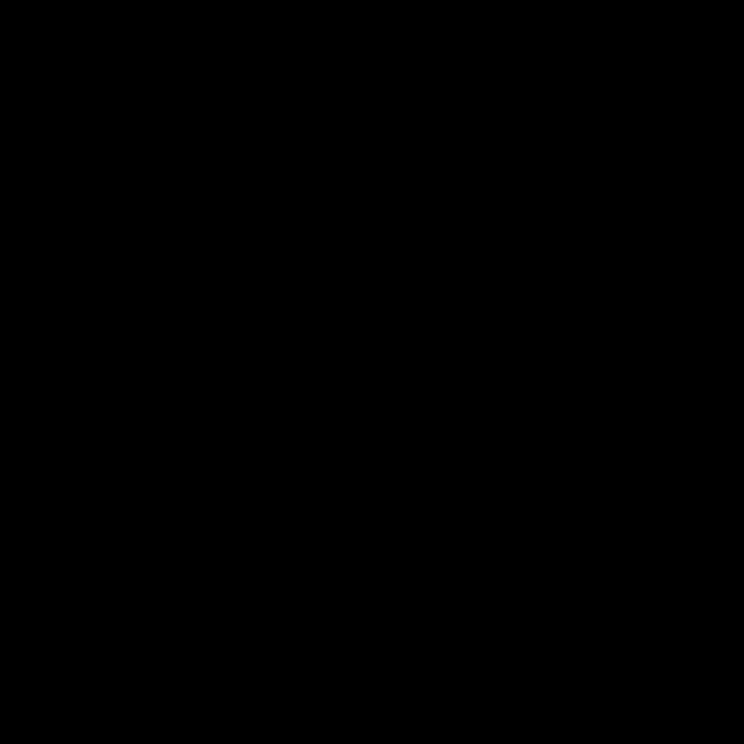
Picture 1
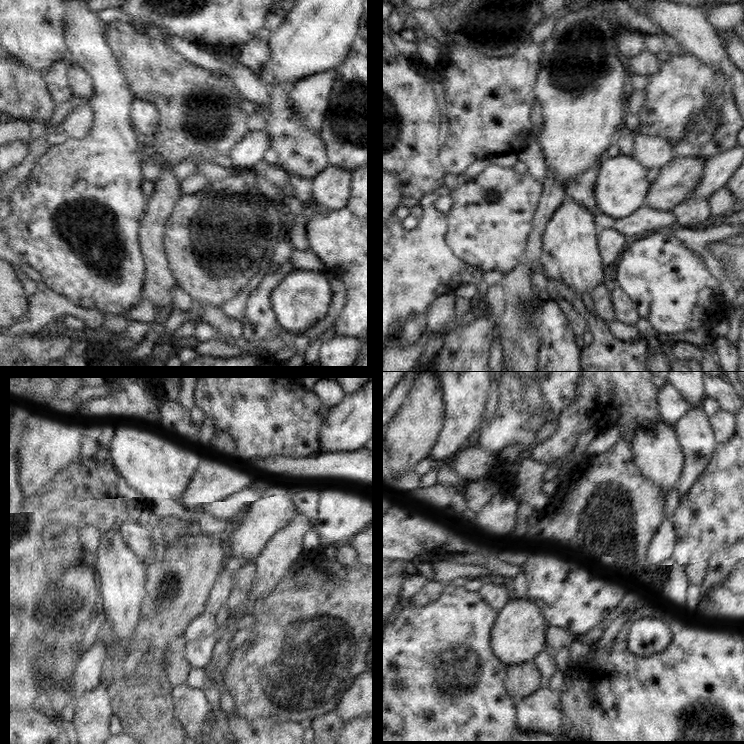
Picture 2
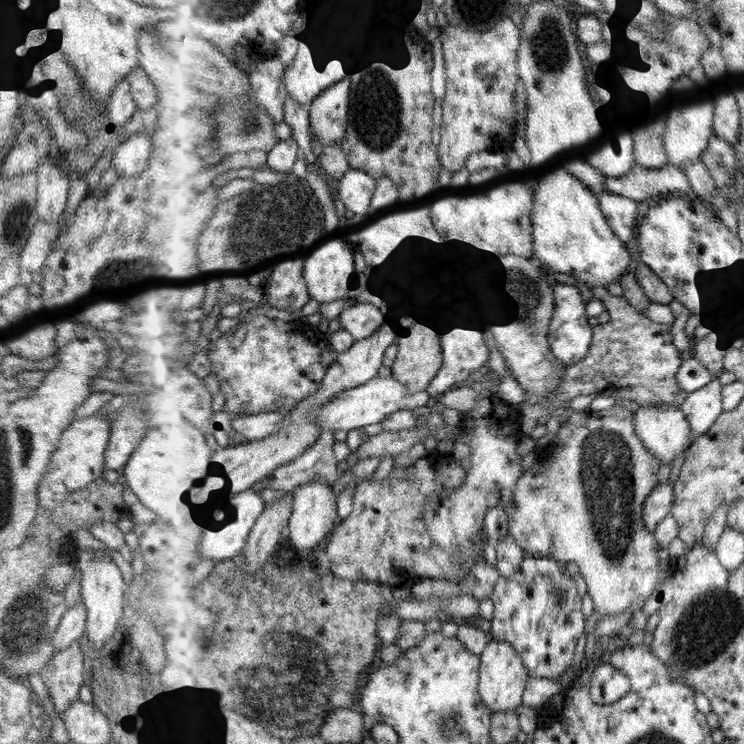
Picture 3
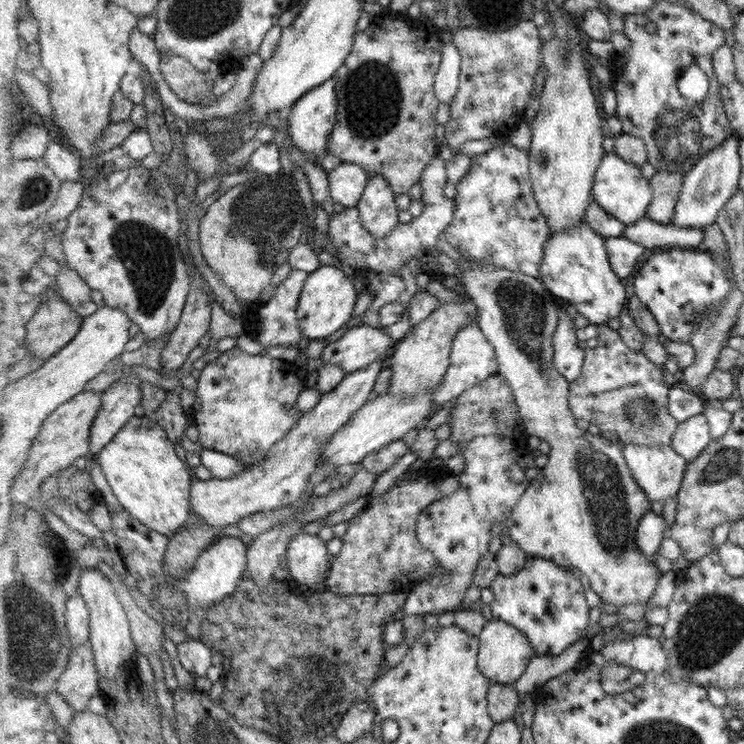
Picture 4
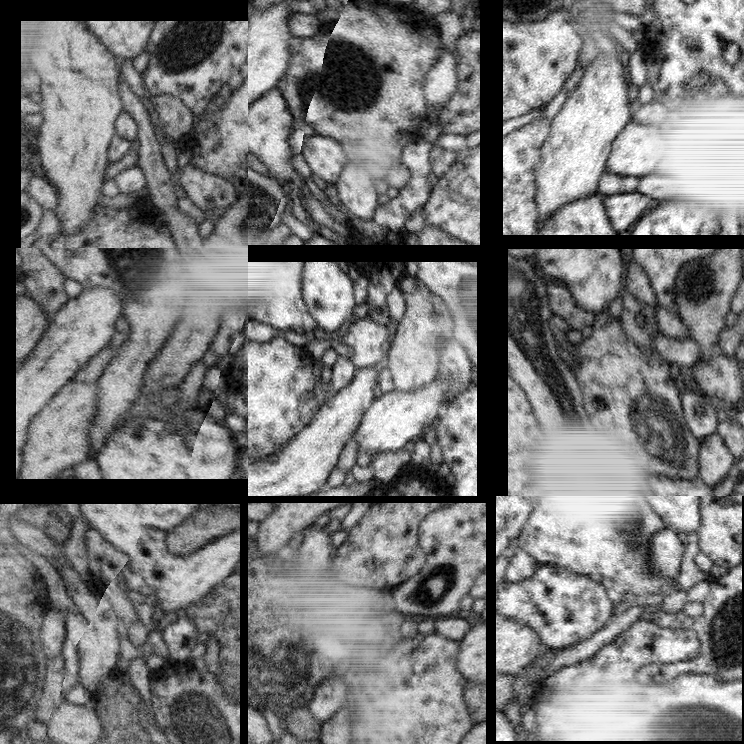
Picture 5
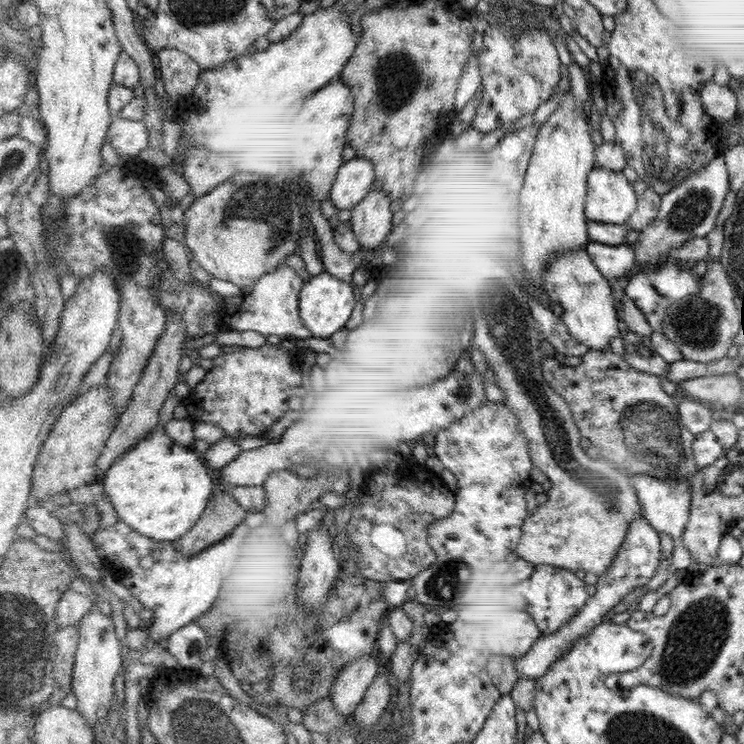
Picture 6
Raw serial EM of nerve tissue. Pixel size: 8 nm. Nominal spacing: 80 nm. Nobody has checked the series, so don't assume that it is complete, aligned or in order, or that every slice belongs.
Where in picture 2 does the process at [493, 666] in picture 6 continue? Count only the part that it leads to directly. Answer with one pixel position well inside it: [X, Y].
[522, 680]

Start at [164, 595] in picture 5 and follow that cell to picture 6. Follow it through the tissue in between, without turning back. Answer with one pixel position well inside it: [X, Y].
[180, 589]

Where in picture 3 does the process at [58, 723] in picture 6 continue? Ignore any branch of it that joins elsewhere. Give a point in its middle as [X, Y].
[88, 725]

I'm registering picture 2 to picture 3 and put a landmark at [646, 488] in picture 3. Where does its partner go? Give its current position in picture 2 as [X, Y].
[647, 531]

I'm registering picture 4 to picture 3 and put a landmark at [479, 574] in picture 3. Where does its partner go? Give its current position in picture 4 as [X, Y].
[476, 569]

